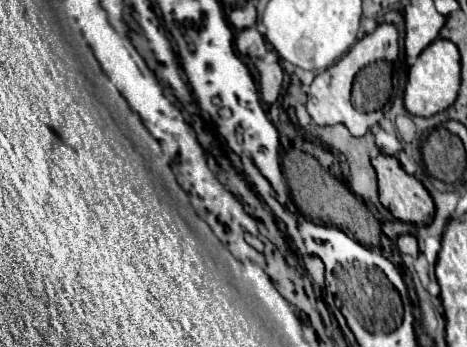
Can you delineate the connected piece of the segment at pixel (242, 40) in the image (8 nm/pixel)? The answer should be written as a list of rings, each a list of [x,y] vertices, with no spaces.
[[[244,29],[236,35],[236,49],[242,53],[242,55],[248,55],[250,59],[262,59],[266,53],[268,53],[268,47],[266,47],[266,39],[264,35],[258,31],[258,29]]]

